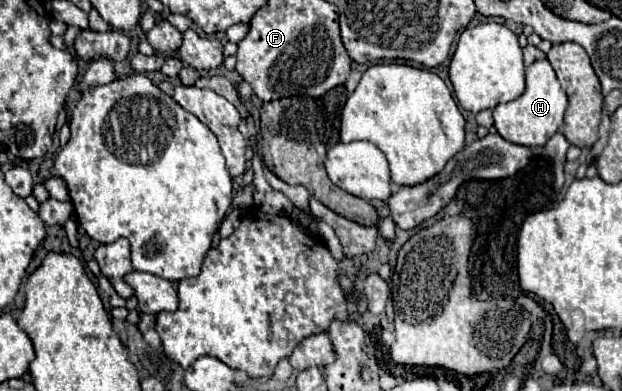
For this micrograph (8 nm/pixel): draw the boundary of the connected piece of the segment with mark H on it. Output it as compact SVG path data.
M548 59L534 61L526 69L526 91L518 99L510 103L500 103L494 109L494 127L510 143L518 143L526 147L546 145L546 141L558 133L558 127L564 121L566 105L568 105L566 93L560 87L550 61Z

